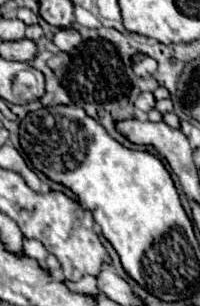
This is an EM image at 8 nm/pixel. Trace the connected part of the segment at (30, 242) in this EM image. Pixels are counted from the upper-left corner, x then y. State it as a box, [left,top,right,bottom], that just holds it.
[24,237,48,263]

